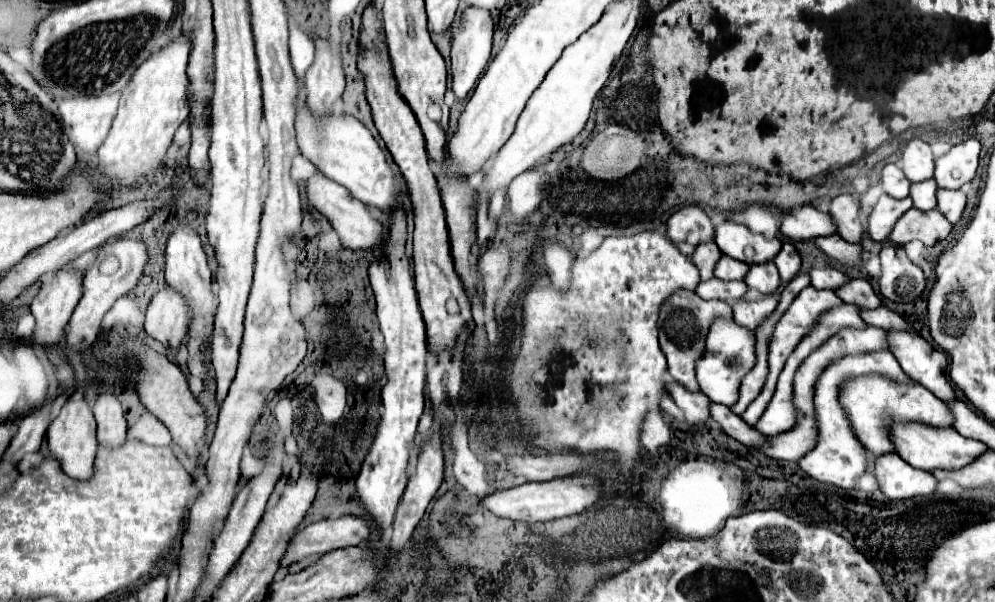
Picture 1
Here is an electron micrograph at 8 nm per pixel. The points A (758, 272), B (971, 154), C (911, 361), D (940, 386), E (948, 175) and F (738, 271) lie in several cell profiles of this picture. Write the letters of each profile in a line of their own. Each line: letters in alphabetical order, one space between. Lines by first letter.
A
B E
C D
F

